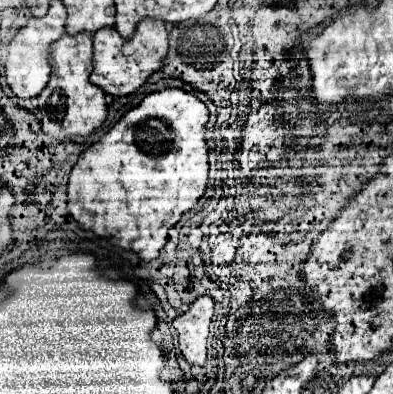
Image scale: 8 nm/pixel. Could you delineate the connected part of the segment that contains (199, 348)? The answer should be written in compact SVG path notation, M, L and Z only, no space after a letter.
M200 296L190 304L190 308L180 314L172 324L178 332L180 352L190 364L204 366L206 360L206 340L214 314L214 300L210 296Z

